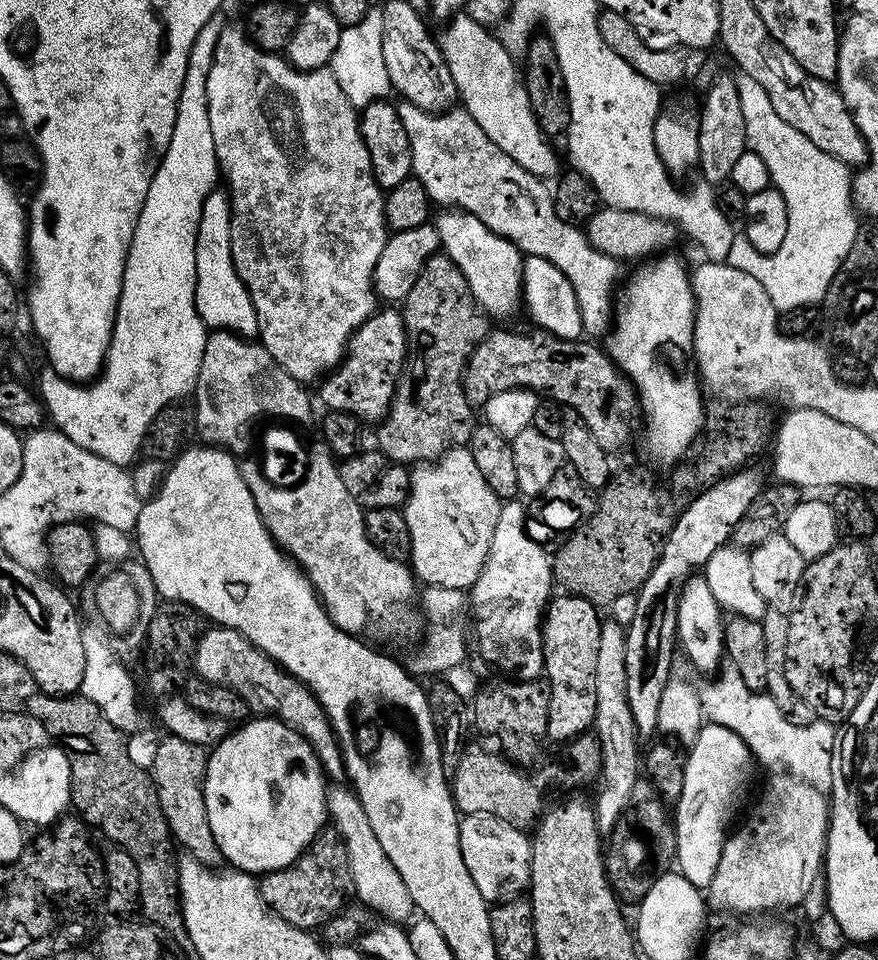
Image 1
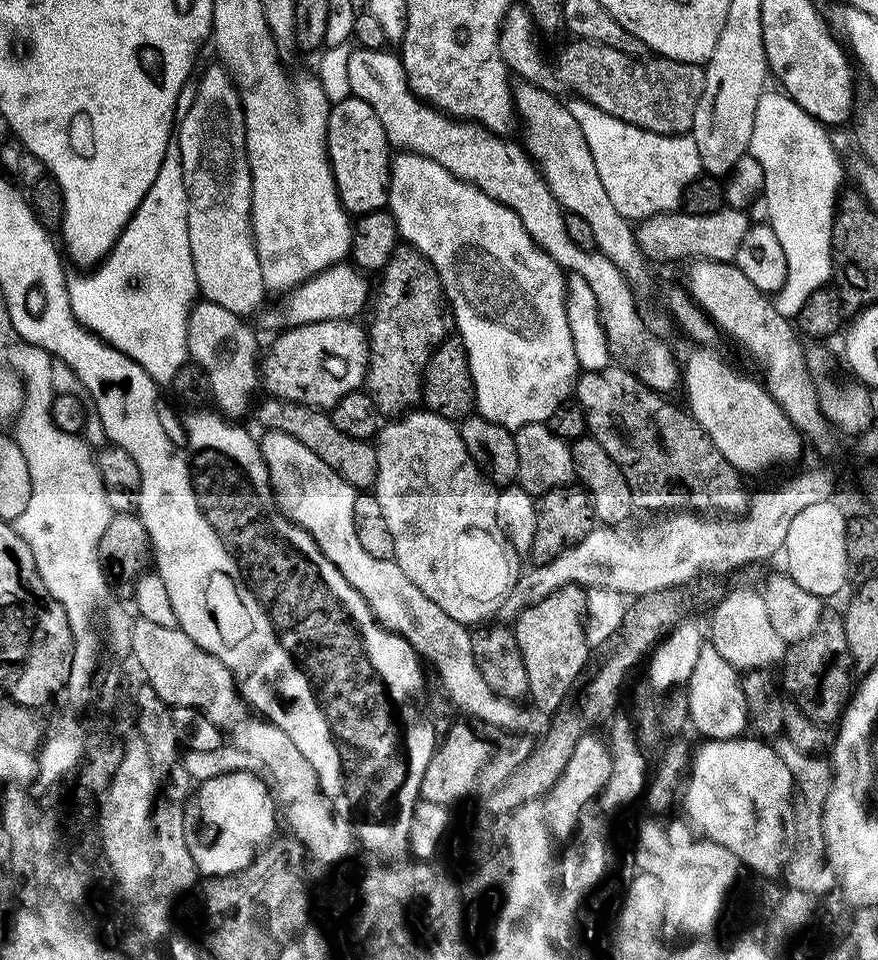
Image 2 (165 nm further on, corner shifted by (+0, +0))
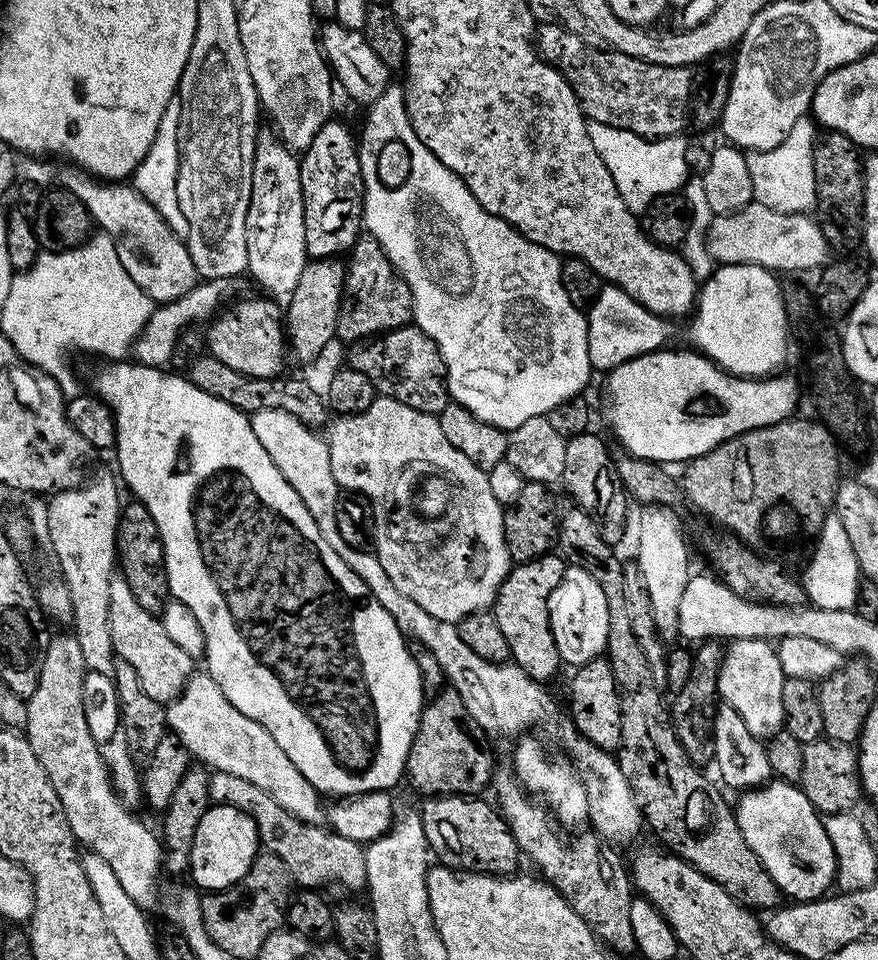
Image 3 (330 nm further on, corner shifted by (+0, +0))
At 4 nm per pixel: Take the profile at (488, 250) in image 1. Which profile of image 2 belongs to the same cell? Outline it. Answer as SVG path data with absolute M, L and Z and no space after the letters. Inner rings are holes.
M400 150L391 157L390 171L388 173L388 202L387 211L391 212L396 223L396 230L399 239L403 243L412 245L423 254L432 269L440 276L440 286L444 294L447 307L450 309L451 319L454 321L454 328L460 331L459 343L464 349L468 358L468 375L472 377L472 395L474 397L474 408L479 415L487 418L490 422L500 424L503 428L513 430L526 426L527 424L543 424L558 410L558 406L569 399L573 391L578 365L574 354L574 344L570 338L569 323L566 322L566 302L564 293L566 291L566 272L543 252L536 243L526 234L522 222L514 210L502 206L494 198L482 194L474 185L468 184L465 180L459 180L450 174L438 162L434 162L425 156L419 156L417 152Z

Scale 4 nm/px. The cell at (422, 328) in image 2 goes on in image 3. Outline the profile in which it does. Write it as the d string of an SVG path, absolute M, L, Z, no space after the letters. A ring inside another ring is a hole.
M361 234L350 249L344 274L344 299L336 323L337 337L342 341L360 342L367 332L383 334L403 328L413 319L412 291L404 277L388 261L388 255L372 236Z

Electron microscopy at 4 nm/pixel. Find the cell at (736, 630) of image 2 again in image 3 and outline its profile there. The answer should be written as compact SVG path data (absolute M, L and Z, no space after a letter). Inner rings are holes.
M733 640L727 645L720 662L720 672L717 674L717 693L719 699L727 707L742 717L753 718L752 716L777 716L784 715L784 703L782 702L782 686L786 677L782 666L778 662L776 648L767 640Z

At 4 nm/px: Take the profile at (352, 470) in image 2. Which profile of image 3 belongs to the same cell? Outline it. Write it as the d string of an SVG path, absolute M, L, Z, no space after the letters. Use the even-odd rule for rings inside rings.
M200 354L191 361L190 379L198 390L234 406L238 411L251 414L267 408L281 408L294 414L301 422L309 426L317 426L324 420L326 400L320 396L304 380L284 380L285 378L268 379L266 377L248 377L246 374L232 370L218 358L209 354Z

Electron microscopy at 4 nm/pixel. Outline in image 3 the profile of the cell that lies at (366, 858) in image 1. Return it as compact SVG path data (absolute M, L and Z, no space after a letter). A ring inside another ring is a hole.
M193 675L180 695L167 705L166 711L171 735L176 736L201 765L252 782L254 786L266 790L270 798L300 821L317 825L325 823L326 810L320 804L321 793L310 786L306 778L302 778L294 762L282 754L282 746L274 742L272 735L261 724L246 718L246 714L239 712L224 697L211 676Z

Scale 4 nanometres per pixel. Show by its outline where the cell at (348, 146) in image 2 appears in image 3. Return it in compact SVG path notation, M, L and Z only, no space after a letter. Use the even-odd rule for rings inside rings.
M330 118L314 134L310 146L303 149L299 157L301 170L302 198L305 200L306 246L312 258L336 258L347 253L362 232L364 215L364 181L360 178L360 153L358 140L344 124Z

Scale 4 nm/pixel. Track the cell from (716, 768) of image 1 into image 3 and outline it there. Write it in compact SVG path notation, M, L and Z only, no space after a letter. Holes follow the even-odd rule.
M780 780L765 782L745 791L741 796L744 797L735 802L734 811L742 837L746 838L747 845L754 850L781 893L792 902L819 900L837 883L835 848L827 837L821 813L817 812L806 794L795 783L784 783Z

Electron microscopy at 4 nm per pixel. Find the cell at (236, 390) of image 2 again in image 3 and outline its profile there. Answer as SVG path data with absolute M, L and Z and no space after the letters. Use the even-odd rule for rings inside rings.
M67 166L60 172L59 187L70 190L88 208L89 214L105 233L111 236L118 262L134 278L134 282L157 305L181 300L196 287L196 267L188 253L187 243L166 222L150 202L146 202L135 187L124 182L101 182L75 167ZM128 187L128 188L127 188Z

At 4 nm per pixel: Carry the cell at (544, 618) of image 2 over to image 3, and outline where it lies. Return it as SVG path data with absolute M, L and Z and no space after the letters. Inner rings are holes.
M545 554L536 560L527 560L525 564L516 564L502 582L494 605L494 615L502 634L506 637L509 657L537 682L546 682L544 680L550 679L562 668L554 634L550 628L548 596L554 586L558 586L566 561L563 555L552 555Z

